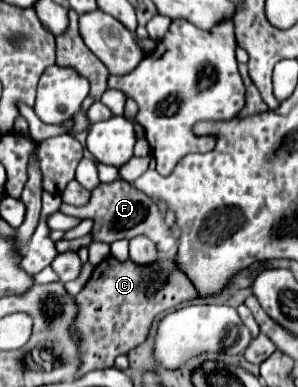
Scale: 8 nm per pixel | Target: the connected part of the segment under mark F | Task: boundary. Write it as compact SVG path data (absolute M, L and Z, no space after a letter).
M115 180L111 184L101 184L99 190L91 192L91 200L85 206L75 208L75 206L63 204L61 212L69 214L69 216L77 216L81 220L83 218L95 220L95 226L93 226L93 232L91 232L95 240L111 244L111 242L121 240L121 238L133 238L133 236L145 234L161 250L175 250L173 248L173 244L175 244L173 232L167 226L167 222L165 222L159 206L153 202L153 198L149 198L145 192L137 190L133 184L129 184L125 180Z

